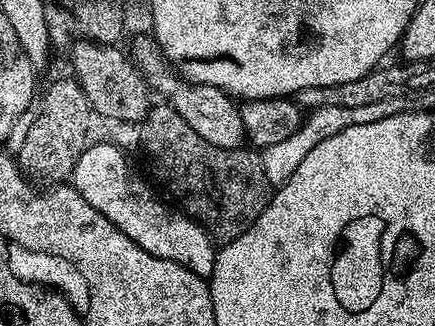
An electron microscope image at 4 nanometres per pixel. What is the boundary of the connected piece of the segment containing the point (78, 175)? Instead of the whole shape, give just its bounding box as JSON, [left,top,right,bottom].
[70,141,217,279]

